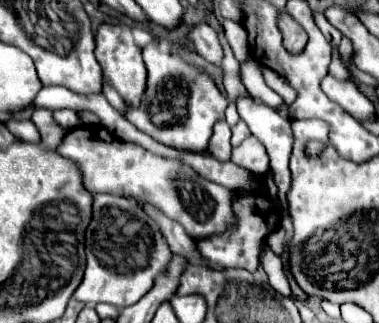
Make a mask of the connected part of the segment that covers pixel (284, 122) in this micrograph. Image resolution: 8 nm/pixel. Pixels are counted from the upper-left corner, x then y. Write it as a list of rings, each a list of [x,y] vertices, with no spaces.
[[[240,98],[236,102],[236,108],[238,108],[238,114],[240,118],[248,124],[250,132],[264,144],[268,156],[270,156],[270,168],[274,172],[274,182],[278,186],[278,196],[280,196],[280,202],[282,202],[281,212],[281,227],[286,231],[287,241],[290,241],[293,235],[293,226],[290,215],[288,214],[288,203],[286,198],[286,192],[290,189],[291,185],[291,173],[289,169],[290,152],[292,152],[292,122],[284,116],[280,116],[278,112],[274,112],[272,108],[268,108],[266,104],[254,104],[252,98]]]

